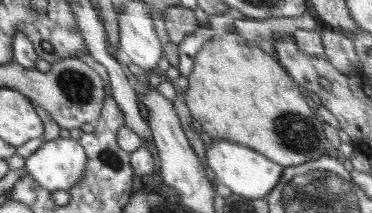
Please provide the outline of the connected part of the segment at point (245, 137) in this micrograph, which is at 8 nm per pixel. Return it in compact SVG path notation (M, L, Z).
M239 33L214 35L198 51L191 74L187 77L190 86L184 92L186 104L193 118L198 120L203 133L213 140L230 140L264 152L264 156L285 167L298 166L319 159L328 152L320 120L308 108L300 86L284 72L284 68L270 56L266 56L256 43Z

